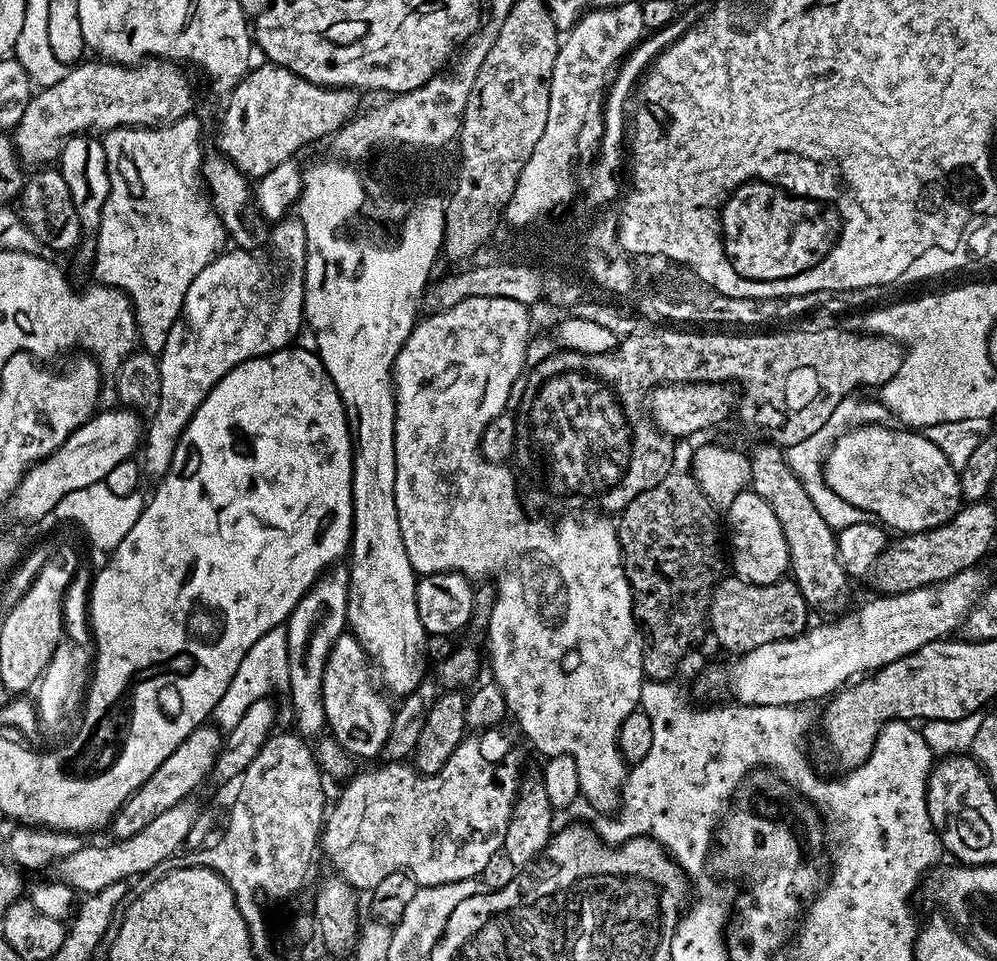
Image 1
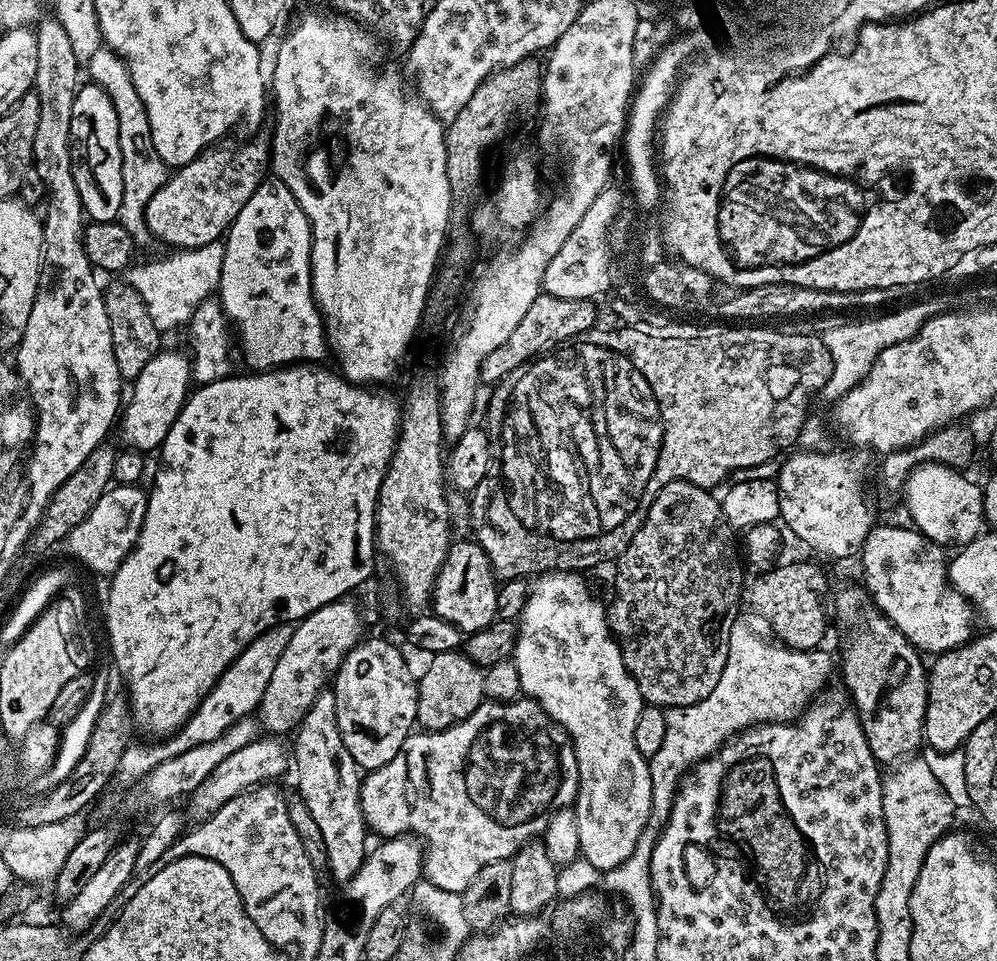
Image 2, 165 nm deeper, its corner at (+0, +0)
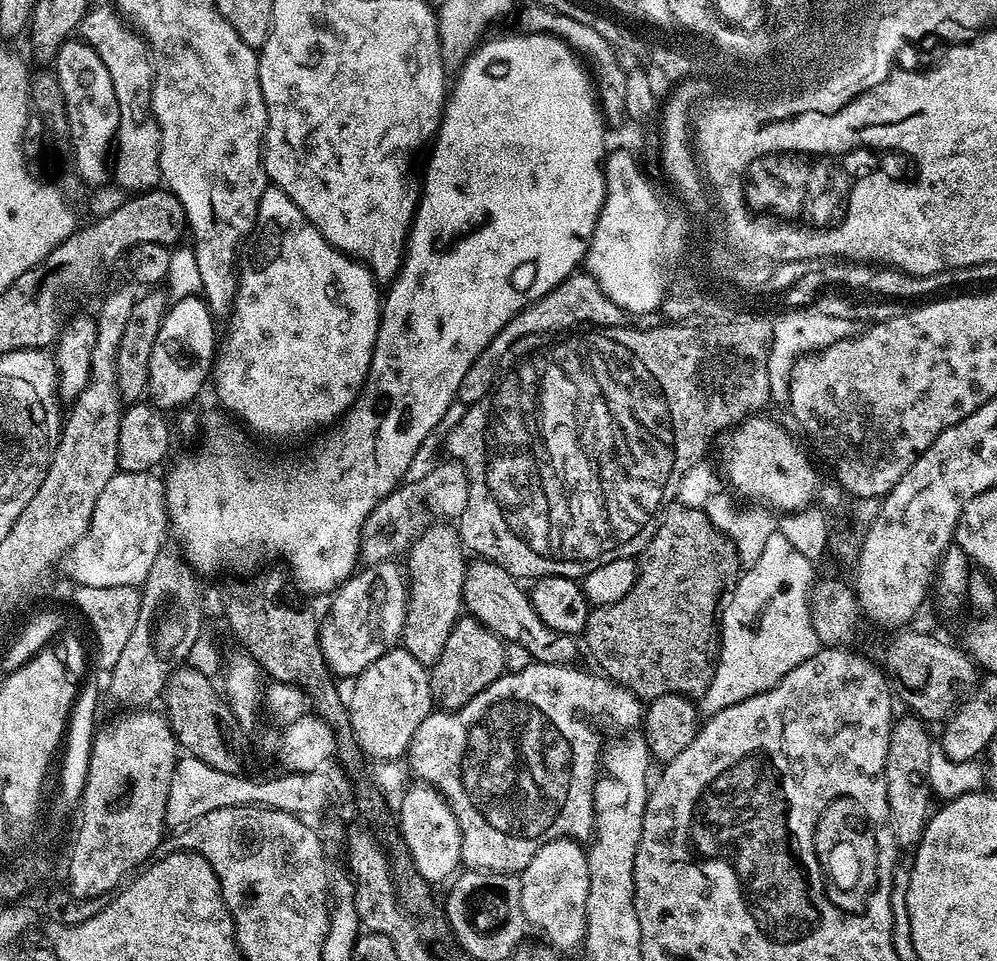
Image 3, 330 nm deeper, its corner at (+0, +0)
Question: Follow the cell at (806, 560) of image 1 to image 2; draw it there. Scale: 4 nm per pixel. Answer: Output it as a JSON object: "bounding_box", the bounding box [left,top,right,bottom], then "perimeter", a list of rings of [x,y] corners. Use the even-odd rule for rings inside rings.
{"bounding_box":[834,587,928,765],"perimeter":[[[863,587],[844,588],[837,596],[835,593],[834,620],[848,631],[844,636],[844,682],[870,742],[870,750],[881,765],[895,765],[911,757],[915,753],[912,751],[926,740],[924,719],[928,709],[928,672],[925,657],[877,610]]]}

